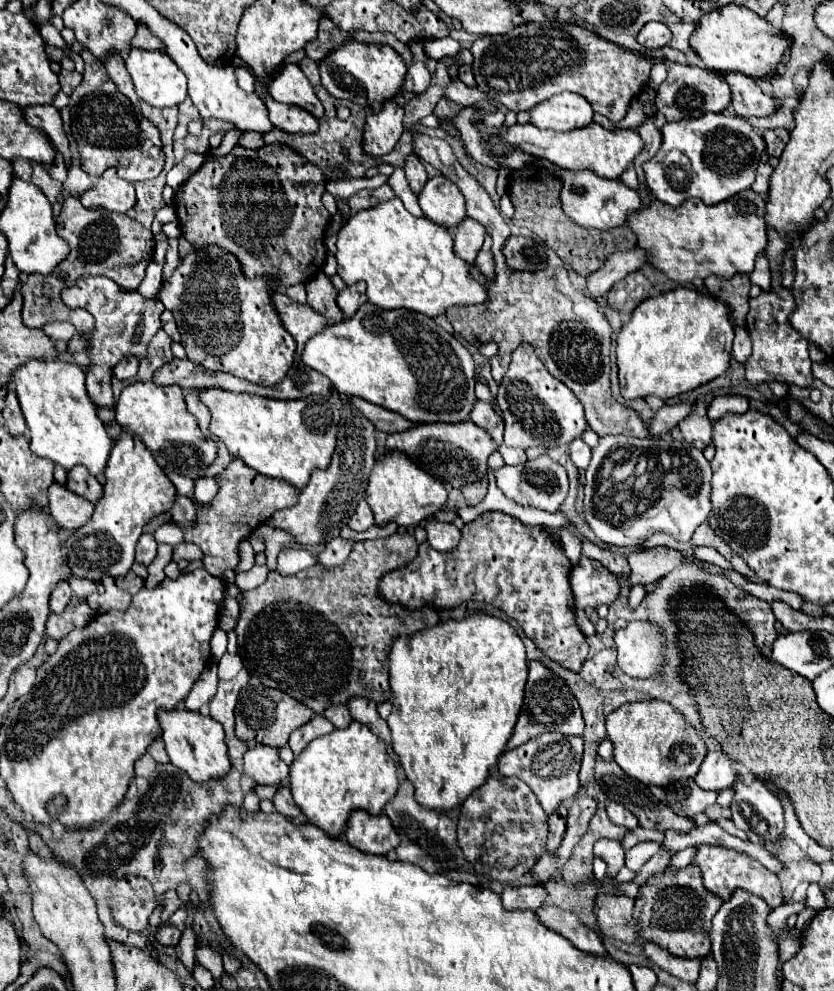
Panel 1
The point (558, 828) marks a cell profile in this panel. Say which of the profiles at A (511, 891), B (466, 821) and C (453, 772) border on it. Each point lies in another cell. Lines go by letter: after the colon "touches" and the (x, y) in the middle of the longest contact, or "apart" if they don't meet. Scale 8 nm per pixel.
A: apart
B: touches (547, 833)
C: apart

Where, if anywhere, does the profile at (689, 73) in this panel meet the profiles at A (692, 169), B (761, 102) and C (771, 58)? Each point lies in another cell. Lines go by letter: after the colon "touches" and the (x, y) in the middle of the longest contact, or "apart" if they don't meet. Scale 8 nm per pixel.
A: touches (693, 118)
B: touches (728, 87)
C: touches (714, 71)

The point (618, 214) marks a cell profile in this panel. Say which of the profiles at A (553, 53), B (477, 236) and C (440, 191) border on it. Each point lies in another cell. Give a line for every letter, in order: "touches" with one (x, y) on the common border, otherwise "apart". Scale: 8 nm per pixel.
A: apart
B: apart
C: apart

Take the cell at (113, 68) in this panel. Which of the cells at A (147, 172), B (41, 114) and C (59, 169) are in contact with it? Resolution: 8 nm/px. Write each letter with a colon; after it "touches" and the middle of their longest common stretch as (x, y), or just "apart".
A: touches (128, 98)
B: apart
C: apart

